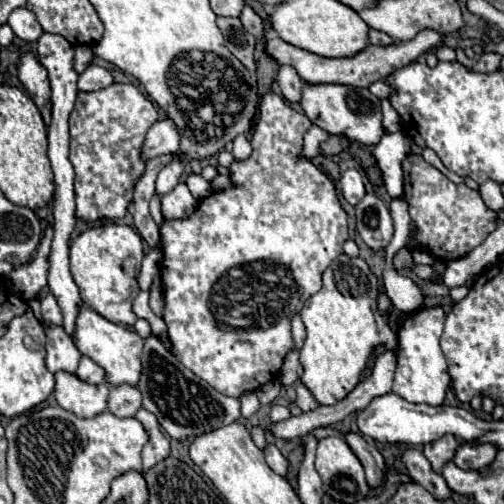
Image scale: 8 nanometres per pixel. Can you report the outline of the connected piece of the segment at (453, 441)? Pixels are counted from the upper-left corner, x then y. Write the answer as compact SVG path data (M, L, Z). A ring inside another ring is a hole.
M441 437L441 441L433 441L425 445L425 457L431 461L433 471L439 473L443 465L453 459L457 445L459 445L457 437Z

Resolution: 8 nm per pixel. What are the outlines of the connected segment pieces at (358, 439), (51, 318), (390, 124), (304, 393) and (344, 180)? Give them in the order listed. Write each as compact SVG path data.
M355 431L345 433L345 441L353 449L353 453L361 461L361 465L365 467L367 483L371 487L377 487L383 481L383 465L385 465L381 453L375 449L375 445L371 445L363 435L359 435Z
M47 293L41 299L41 315L49 325L61 325L63 323L63 315L61 315L61 309L57 305L57 299L51 293Z
M387 99L381 101L381 113L383 113L383 127L389 131L389 133L395 133L401 129L401 119L397 115L397 111L389 105Z
M303 383L297 385L297 401L295 403L299 405L301 411L311 411L311 409L319 407L319 403L315 401L315 397L309 393L309 389Z
M347 169L341 175L339 183L341 183L341 193L343 193L343 197L345 197L347 203L357 205L365 197L365 185L363 185L361 173L357 169Z

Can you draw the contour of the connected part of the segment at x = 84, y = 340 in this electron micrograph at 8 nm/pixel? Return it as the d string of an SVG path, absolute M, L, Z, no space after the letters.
M79 305L73 341L85 357L93 359L97 365L101 365L105 369L107 383L111 383L111 385L121 385L121 383L137 385L139 375L141 375L139 355L141 355L141 349L143 349L143 339L137 333L107 321L105 317L101 317L97 311L93 311L87 305Z

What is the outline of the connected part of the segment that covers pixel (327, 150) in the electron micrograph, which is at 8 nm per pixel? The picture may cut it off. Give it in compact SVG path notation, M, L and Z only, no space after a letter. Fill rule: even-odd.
M331 135L325 143L321 143L321 151L325 155L339 155L341 151L349 149L349 139L341 135Z

